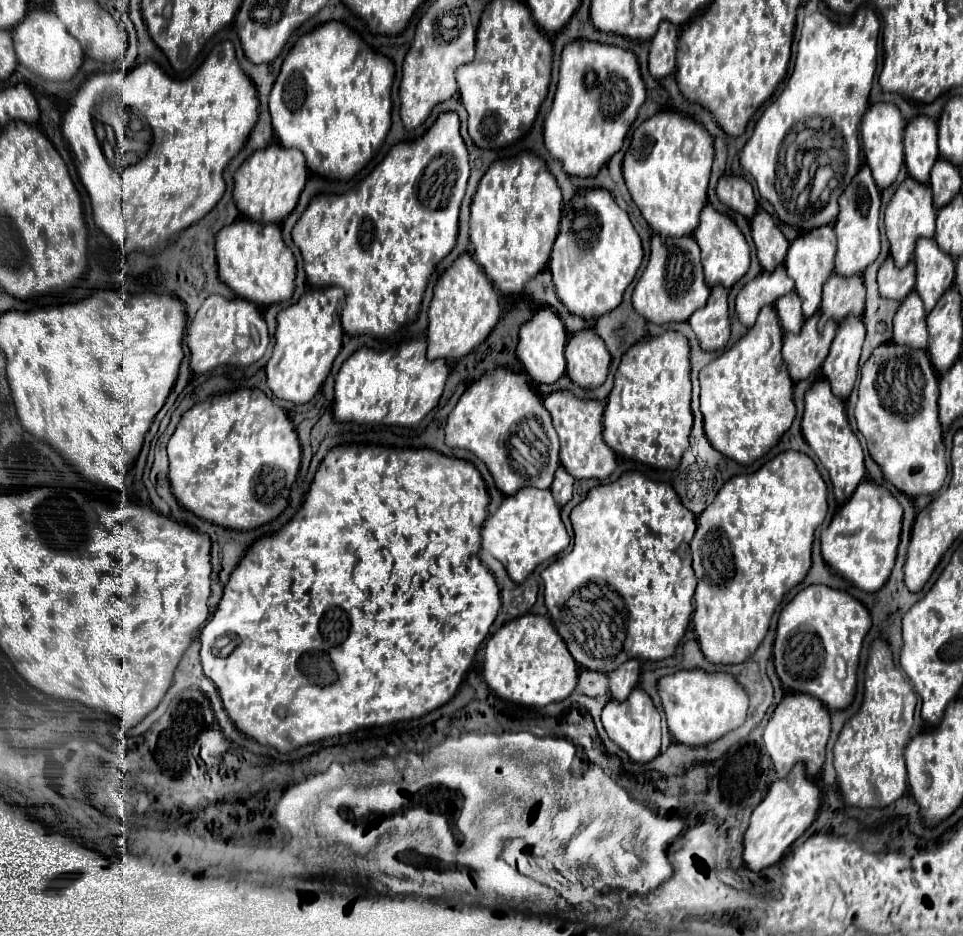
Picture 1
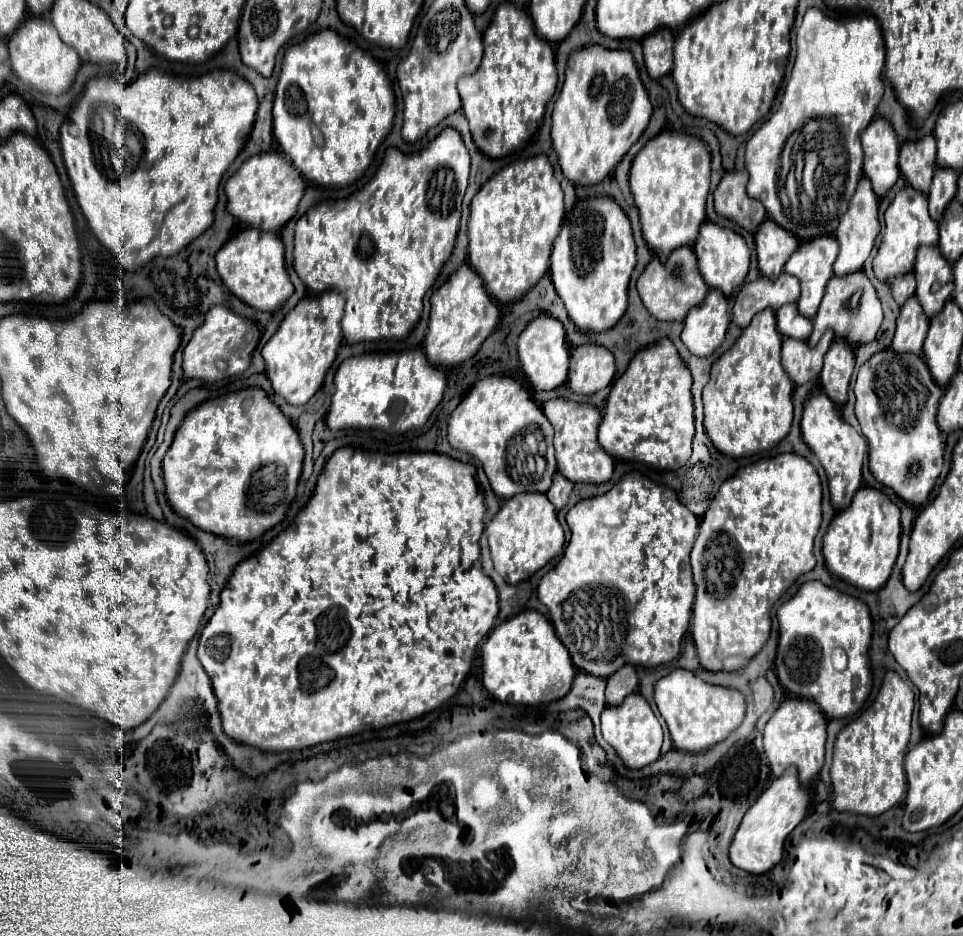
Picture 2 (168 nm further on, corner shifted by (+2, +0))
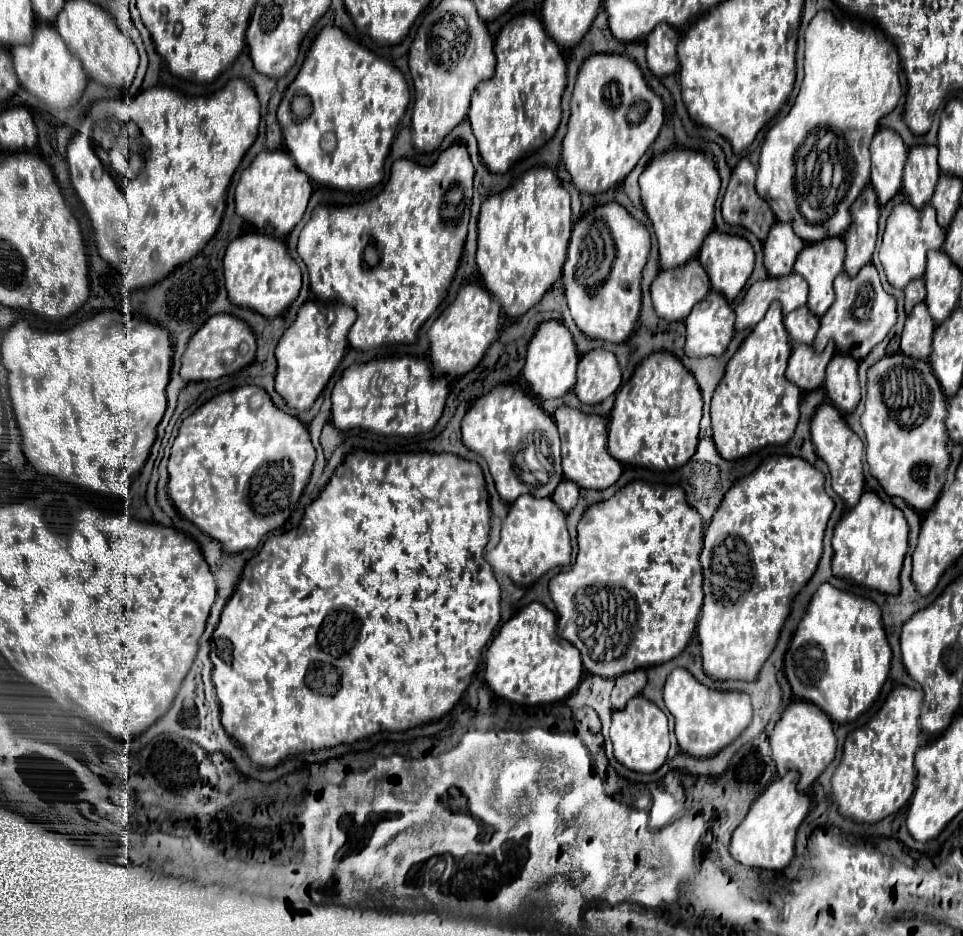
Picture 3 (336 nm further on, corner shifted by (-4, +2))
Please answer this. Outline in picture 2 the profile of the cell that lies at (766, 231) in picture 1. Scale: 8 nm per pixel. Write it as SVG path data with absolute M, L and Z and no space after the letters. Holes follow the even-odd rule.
M767 218L755 234L755 250L761 274L775 280L797 248L799 240L781 226L777 226L771 218Z

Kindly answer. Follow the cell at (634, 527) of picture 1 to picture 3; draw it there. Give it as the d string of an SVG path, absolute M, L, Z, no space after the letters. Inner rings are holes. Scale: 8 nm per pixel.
M633 480L609 500L589 506L577 526L579 552L567 574L549 580L549 594L557 608L559 636L569 640L583 658L583 666L597 676L615 678L637 668L649 668L679 656L695 626L703 604L703 580L699 554L703 546L703 522L699 512L685 502L679 486L661 488Z

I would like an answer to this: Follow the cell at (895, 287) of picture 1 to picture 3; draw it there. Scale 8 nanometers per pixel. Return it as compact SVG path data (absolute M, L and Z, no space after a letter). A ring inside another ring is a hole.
M919 278L919 280L909 282L907 288L905 288L905 312L909 314L913 310L913 306L923 302L923 300L925 300L925 284L923 284L923 280Z

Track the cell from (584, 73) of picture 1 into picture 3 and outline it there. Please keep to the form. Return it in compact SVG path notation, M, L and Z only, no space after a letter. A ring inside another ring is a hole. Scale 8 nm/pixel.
M593 54L581 64L569 108L571 116L567 122L567 134L563 138L563 162L575 188L587 194L601 194L617 182L623 182L645 150L653 144L663 124L661 98L647 86L637 62L621 54Z

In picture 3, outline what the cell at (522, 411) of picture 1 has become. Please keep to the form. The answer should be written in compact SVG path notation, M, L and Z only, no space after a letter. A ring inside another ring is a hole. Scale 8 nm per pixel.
M499 384L477 398L463 416L461 438L469 450L487 460L497 492L507 504L513 504L521 494L551 496L563 480L557 426L519 386Z

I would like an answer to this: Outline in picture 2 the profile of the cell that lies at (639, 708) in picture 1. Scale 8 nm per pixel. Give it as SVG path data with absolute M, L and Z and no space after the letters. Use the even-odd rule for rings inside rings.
M637 692L629 694L621 706L607 706L603 710L601 732L603 732L603 738L615 748L623 764L631 770L641 770L659 758L661 744L663 744L663 728L655 718L647 700Z

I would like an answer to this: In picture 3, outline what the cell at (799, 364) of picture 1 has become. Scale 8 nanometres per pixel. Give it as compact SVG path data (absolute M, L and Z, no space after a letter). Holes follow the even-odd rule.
M799 344L793 348L789 366L787 366L787 380L795 382L803 392L815 390L823 384L825 368L835 354L835 344L827 344L827 348L817 354L809 344Z

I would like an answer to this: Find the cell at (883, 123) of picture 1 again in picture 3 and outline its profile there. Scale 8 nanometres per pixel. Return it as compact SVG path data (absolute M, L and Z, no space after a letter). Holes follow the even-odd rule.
M879 128L877 134L873 136L869 152L871 152L871 184L877 192L879 204L885 206L901 190L907 146L895 130Z

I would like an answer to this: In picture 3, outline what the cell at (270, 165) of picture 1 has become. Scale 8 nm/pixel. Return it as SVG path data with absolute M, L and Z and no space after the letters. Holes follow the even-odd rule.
M263 150L239 178L239 184L235 188L235 212L253 224L259 232L267 232L267 236L275 238L285 238L303 218L311 190L313 188L309 176L295 166L295 160L291 160L291 154L287 150Z

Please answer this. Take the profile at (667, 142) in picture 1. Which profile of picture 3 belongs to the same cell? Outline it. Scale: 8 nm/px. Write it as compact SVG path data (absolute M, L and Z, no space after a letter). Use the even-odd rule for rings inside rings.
M689 148L665 150L645 166L639 186L643 208L657 234L661 268L671 270L697 258L705 236L713 230L713 210L719 194L719 174L713 158Z

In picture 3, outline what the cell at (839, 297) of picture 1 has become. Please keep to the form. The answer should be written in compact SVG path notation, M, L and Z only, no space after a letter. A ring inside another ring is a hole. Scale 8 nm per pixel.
M873 264L863 266L859 270L859 274L853 278L849 278L845 272L841 272L835 278L833 288L835 288L835 302L825 312L825 316L819 320L821 326L819 326L819 336L815 336L813 350L823 352L827 342L835 340L839 352L843 352L851 358L863 360L871 352L871 348L875 344L879 344L889 334L889 330L893 328L893 324L897 320L897 312L895 312L897 302L893 296L889 296L883 290Z

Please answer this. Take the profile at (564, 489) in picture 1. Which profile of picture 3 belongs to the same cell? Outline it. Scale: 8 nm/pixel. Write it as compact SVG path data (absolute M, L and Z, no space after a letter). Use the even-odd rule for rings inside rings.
M561 480L559 488L555 488L553 496L555 504L567 514L575 504L577 504L577 498L579 498L579 486L575 486L571 480Z

